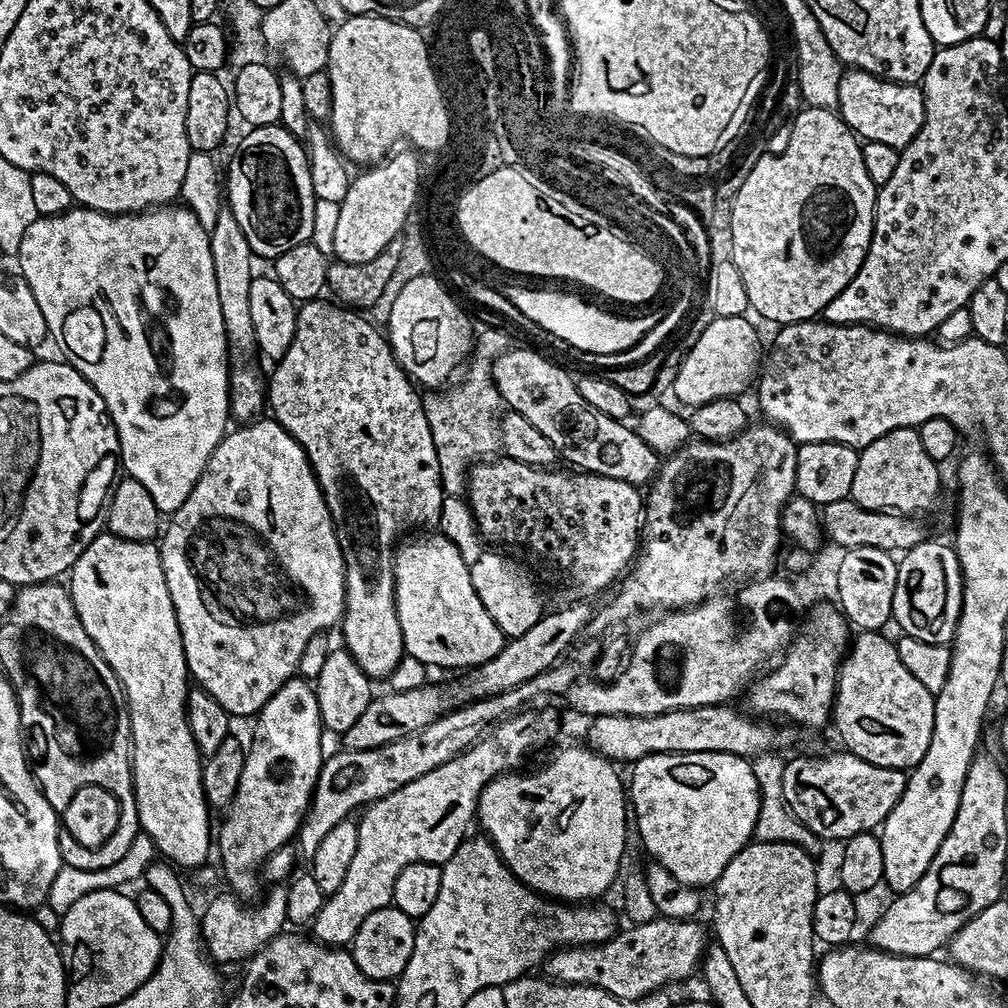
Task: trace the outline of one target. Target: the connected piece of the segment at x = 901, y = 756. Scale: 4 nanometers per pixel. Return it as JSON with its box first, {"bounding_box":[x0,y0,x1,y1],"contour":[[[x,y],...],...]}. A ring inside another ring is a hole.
{"bounding_box":[831,631,934,770],"contour":[[[883,631],[860,632],[851,641],[846,655],[840,661],[840,672],[836,675],[836,699],[832,702],[831,723],[836,723],[836,732],[847,751],[858,758],[870,762],[874,766],[886,766],[911,770],[922,762],[922,754],[930,750],[930,738],[934,734],[934,693],[926,690],[906,666],[902,666],[902,658],[898,658],[895,643],[884,637]]]}

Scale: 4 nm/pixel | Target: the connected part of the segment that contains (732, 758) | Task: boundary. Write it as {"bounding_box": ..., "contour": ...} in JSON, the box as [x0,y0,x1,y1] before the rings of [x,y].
{"bounding_box":[630,752,760,890],"contour":[[[667,752],[666,754],[644,756],[641,760],[635,761],[631,768],[630,812],[634,817],[635,831],[636,828],[640,831],[640,840],[644,843],[645,850],[652,855],[651,859],[655,863],[661,864],[666,870],[670,870],[670,874],[674,874],[674,878],[678,878],[678,882],[688,884],[691,888],[700,890],[703,889],[703,884],[715,885],[722,870],[726,870],[730,858],[734,858],[734,854],[738,854],[750,843],[756,831],[758,810],[760,809],[760,787],[758,786],[758,778],[754,778],[751,759],[725,752]]]}

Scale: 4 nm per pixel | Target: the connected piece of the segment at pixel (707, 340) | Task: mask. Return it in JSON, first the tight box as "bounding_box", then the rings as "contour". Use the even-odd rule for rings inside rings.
{"bounding_box":[674,317,762,408],"contour":[[[713,317],[710,324],[701,332],[688,354],[685,356],[675,378],[674,394],[688,408],[704,405],[706,402],[739,397],[748,386],[753,385],[762,358],[760,338],[749,317]]]}

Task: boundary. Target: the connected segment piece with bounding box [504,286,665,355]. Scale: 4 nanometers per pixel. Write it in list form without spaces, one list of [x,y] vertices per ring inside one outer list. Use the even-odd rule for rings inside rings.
[[[510,286],[505,287],[504,293],[520,313],[525,314],[532,322],[540,324],[549,334],[563,340],[567,347],[590,353],[608,355],[632,348],[662,320],[665,314],[663,309],[659,309],[636,318],[618,316],[572,294],[542,288]]]

